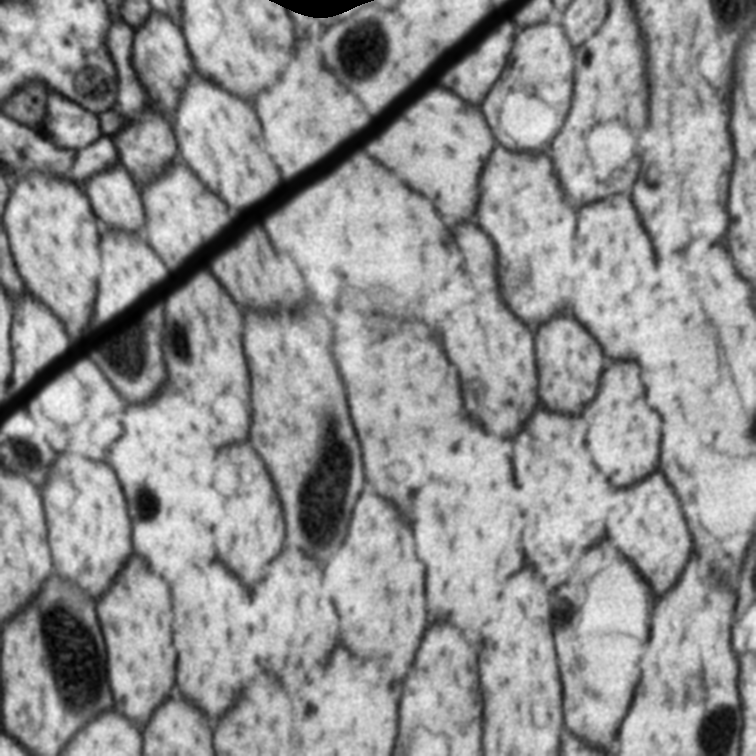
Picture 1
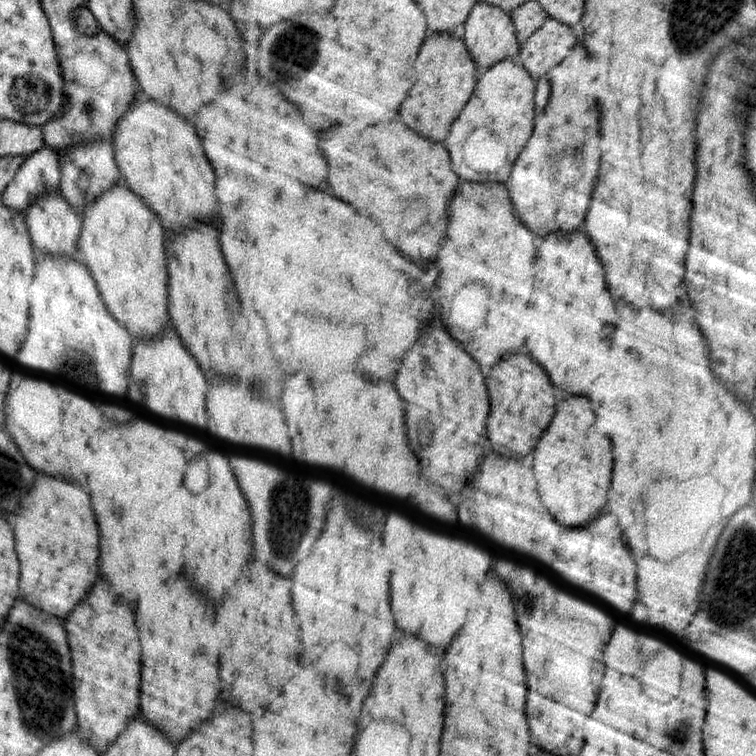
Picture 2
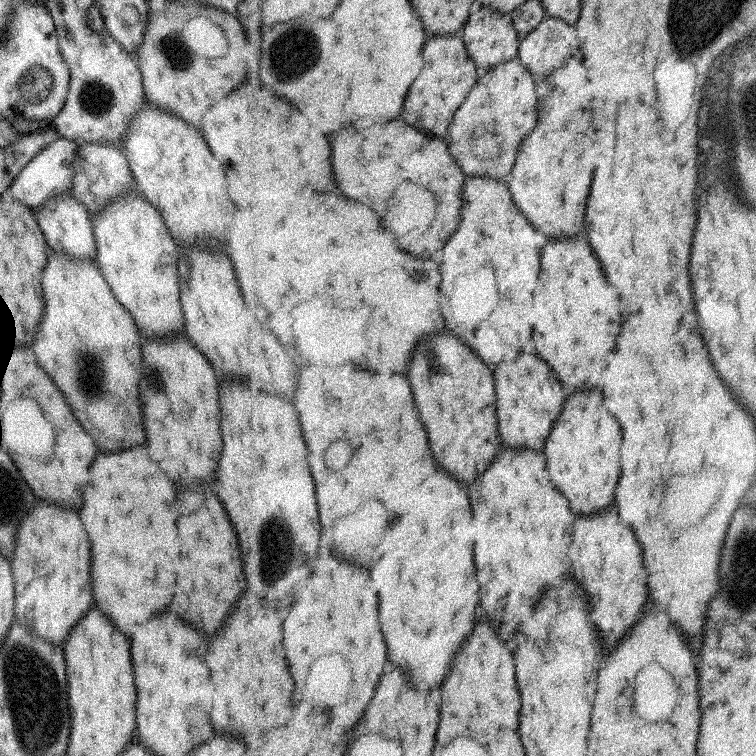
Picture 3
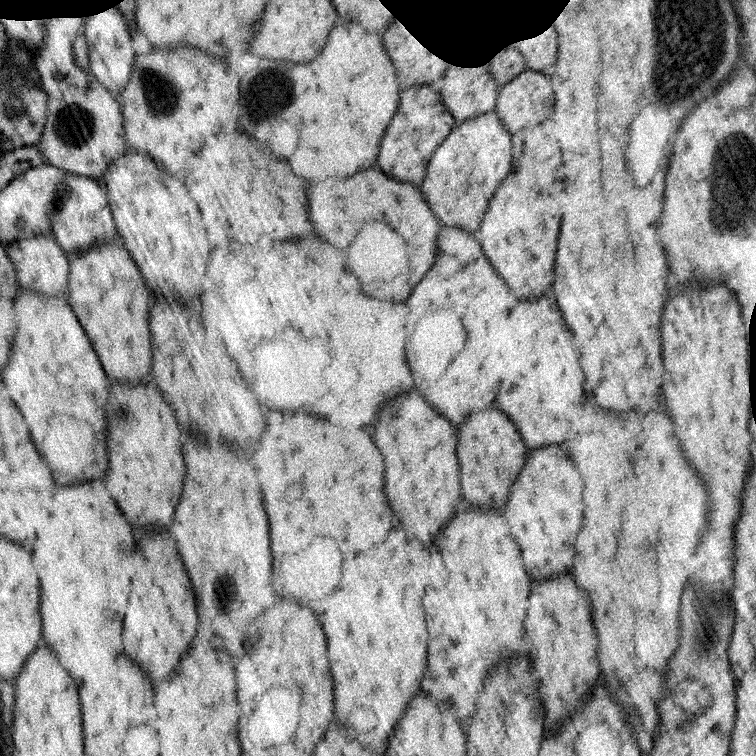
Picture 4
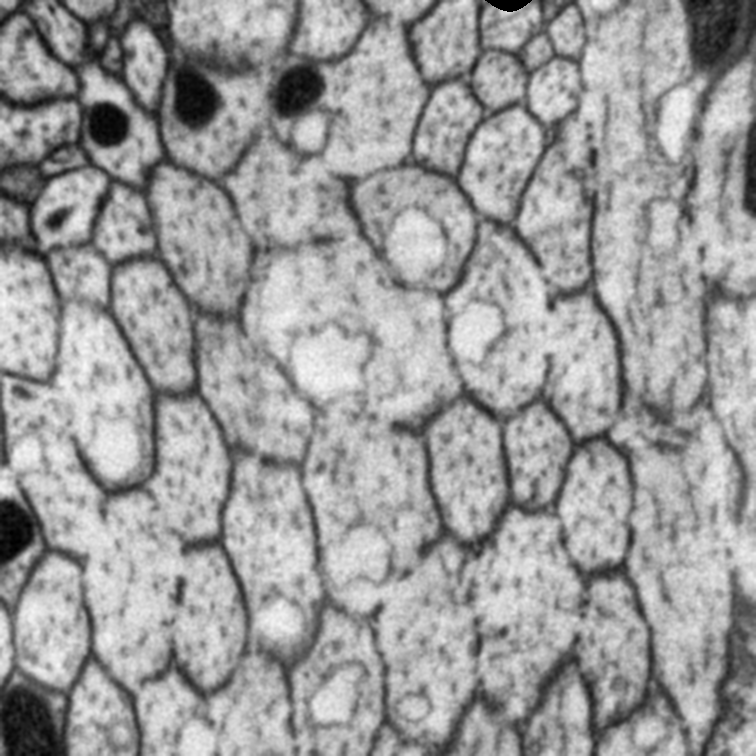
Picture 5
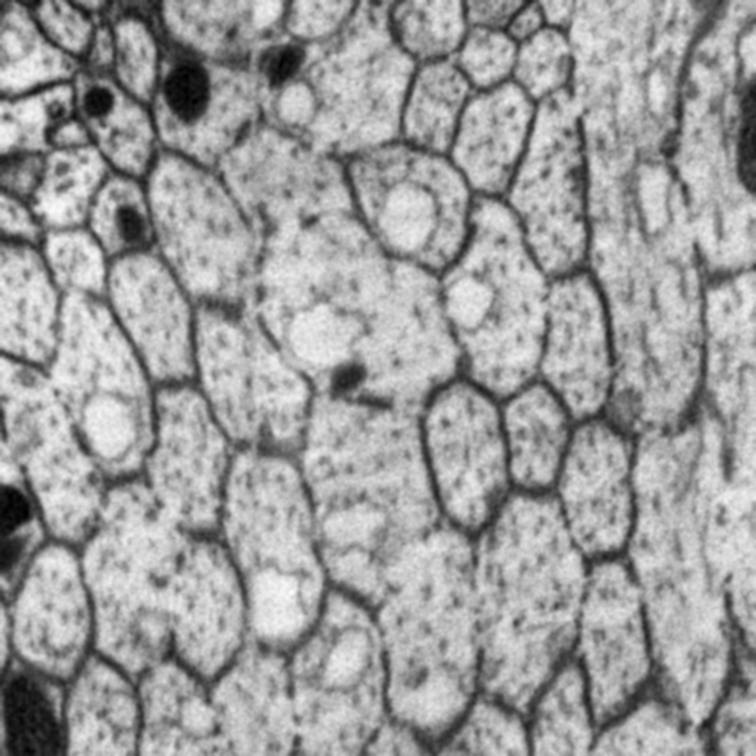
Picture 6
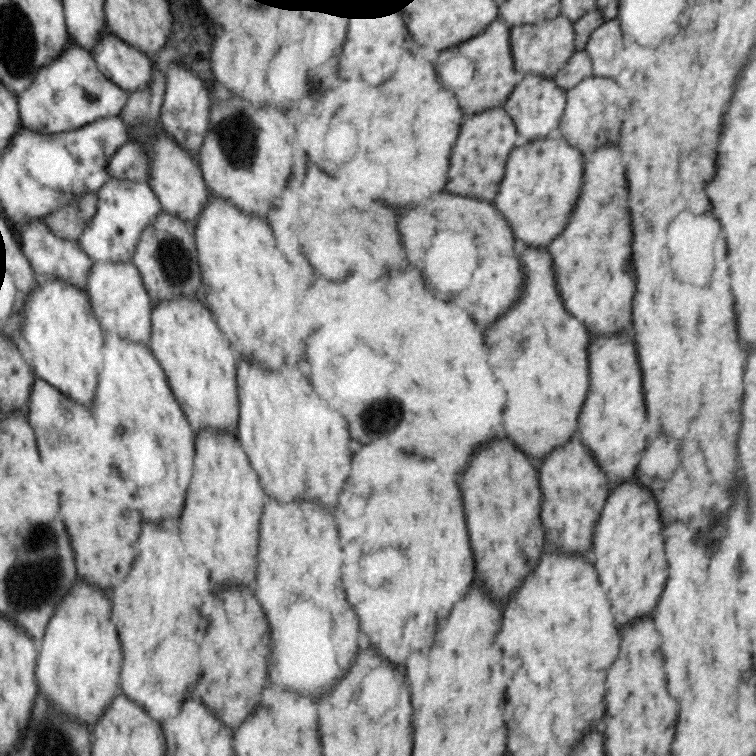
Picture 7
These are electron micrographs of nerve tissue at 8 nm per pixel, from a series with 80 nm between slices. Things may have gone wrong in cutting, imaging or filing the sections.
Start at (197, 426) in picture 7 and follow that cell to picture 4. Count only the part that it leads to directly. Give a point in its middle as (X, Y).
(109, 301)

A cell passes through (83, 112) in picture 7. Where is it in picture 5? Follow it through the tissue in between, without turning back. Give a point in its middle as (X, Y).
(19, 70)

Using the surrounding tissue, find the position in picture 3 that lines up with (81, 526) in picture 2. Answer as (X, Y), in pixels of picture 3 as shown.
(75, 539)

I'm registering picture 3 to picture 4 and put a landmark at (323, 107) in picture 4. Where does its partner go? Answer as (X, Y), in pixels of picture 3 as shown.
(345, 69)

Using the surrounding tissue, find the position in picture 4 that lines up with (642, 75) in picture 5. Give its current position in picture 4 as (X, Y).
(610, 95)

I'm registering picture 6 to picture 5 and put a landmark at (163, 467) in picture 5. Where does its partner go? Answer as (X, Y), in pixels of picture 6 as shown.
(159, 442)

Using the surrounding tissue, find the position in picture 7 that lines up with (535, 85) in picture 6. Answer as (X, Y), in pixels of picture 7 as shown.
(582, 132)

